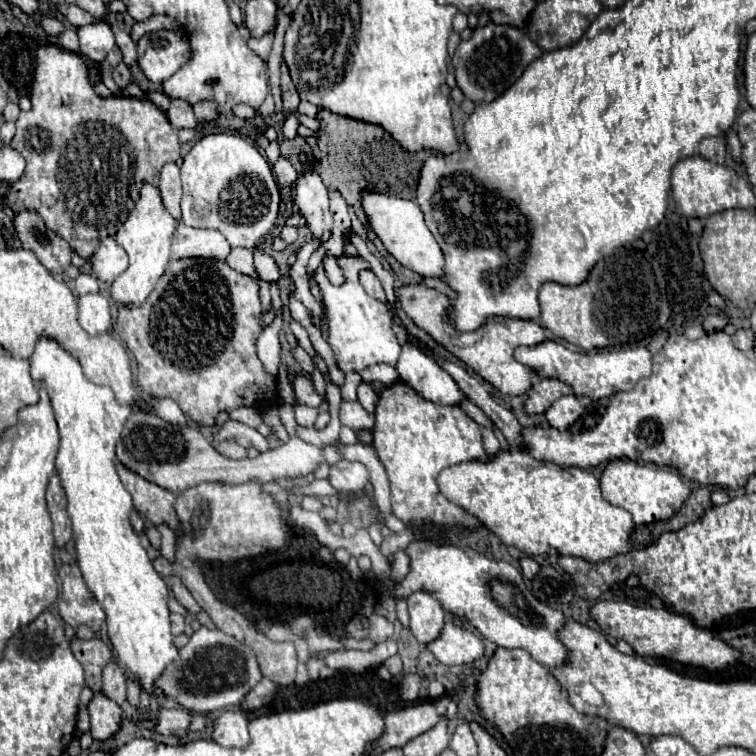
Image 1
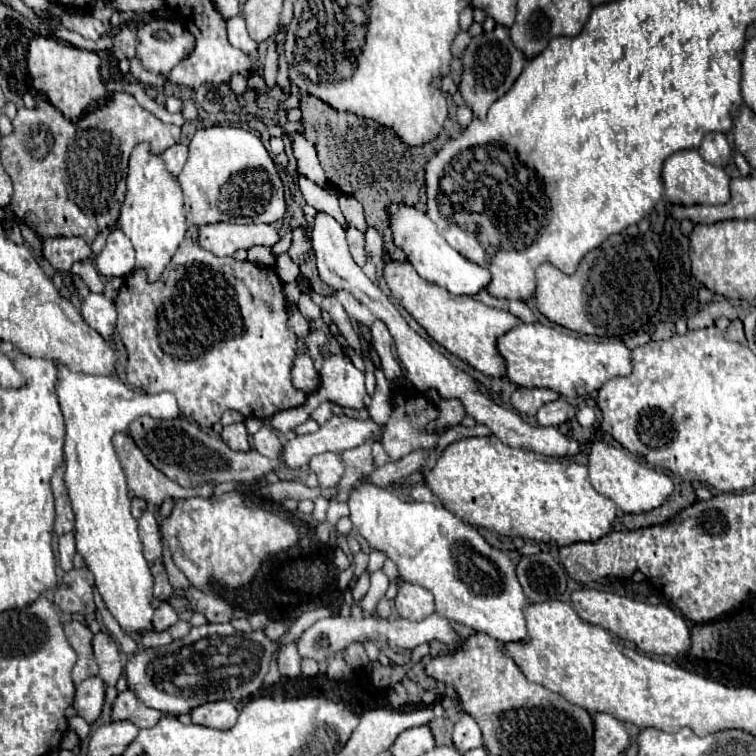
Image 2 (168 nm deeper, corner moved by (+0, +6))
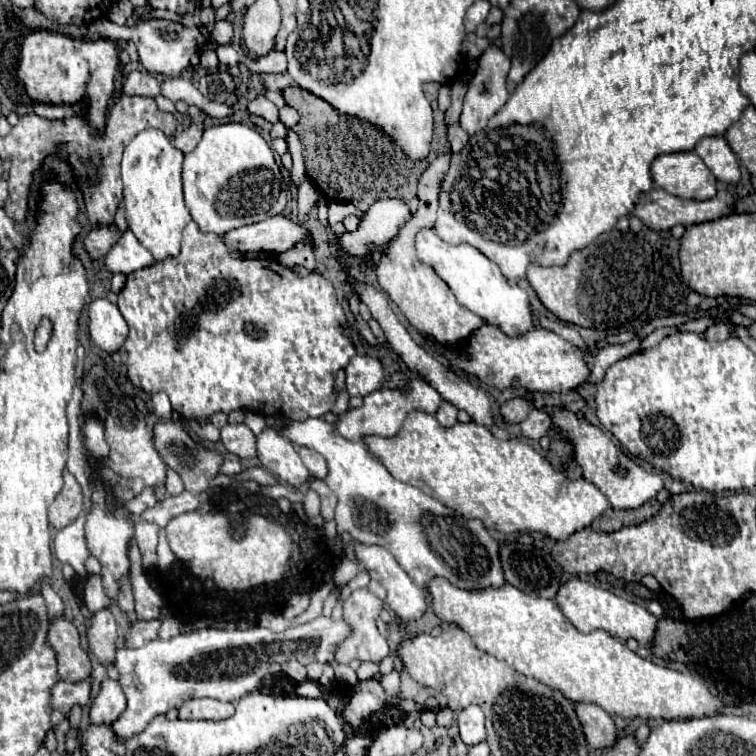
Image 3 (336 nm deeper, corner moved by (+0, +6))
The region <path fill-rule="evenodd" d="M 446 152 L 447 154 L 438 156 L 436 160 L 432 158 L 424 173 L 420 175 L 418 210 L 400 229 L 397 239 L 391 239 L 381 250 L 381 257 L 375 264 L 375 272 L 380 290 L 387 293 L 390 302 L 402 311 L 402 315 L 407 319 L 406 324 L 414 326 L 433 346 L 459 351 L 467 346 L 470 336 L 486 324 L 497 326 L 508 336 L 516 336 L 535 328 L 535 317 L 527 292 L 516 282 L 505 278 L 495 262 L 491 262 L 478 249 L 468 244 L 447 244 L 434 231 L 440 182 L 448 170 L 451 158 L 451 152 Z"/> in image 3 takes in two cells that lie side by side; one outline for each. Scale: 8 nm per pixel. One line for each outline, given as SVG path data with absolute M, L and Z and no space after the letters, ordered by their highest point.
M446 152L447 154L438 156L436 160L432 158L424 173L420 175L418 210L400 229L397 239L391 239L381 250L381 257L375 264L375 272L380 290L387 293L390 302L402 311L402 315L407 319L406 324L414 326L433 346L459 351L467 346L470 336L488 322L457 302L446 282L441 280L430 266L419 262L415 249L416 233L421 228L433 228L436 221L440 182L448 170L451 158L451 152Z
M421 228L415 236L416 257L430 266L452 290L456 301L484 318L491 326L497 326L504 334L516 336L535 328L535 317L528 294L516 282L505 278L495 262L488 260L478 249L468 244L447 244L433 228Z

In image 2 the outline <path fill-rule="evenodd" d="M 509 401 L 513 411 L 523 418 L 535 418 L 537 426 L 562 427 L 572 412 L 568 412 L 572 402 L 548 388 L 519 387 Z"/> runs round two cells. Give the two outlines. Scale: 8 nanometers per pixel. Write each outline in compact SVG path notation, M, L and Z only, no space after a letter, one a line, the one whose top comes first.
M519 387L512 396L510 396L510 404L513 411L521 414L521 417L535 418L536 414L544 404L558 400L560 394L548 388L523 388Z
M560 397L558 400L552 402L547 402L547 404L544 404L544 406L539 408L536 414L535 420L537 426L564 426L572 412L568 412L568 410L570 410L570 404L572 404L572 402L564 397Z

